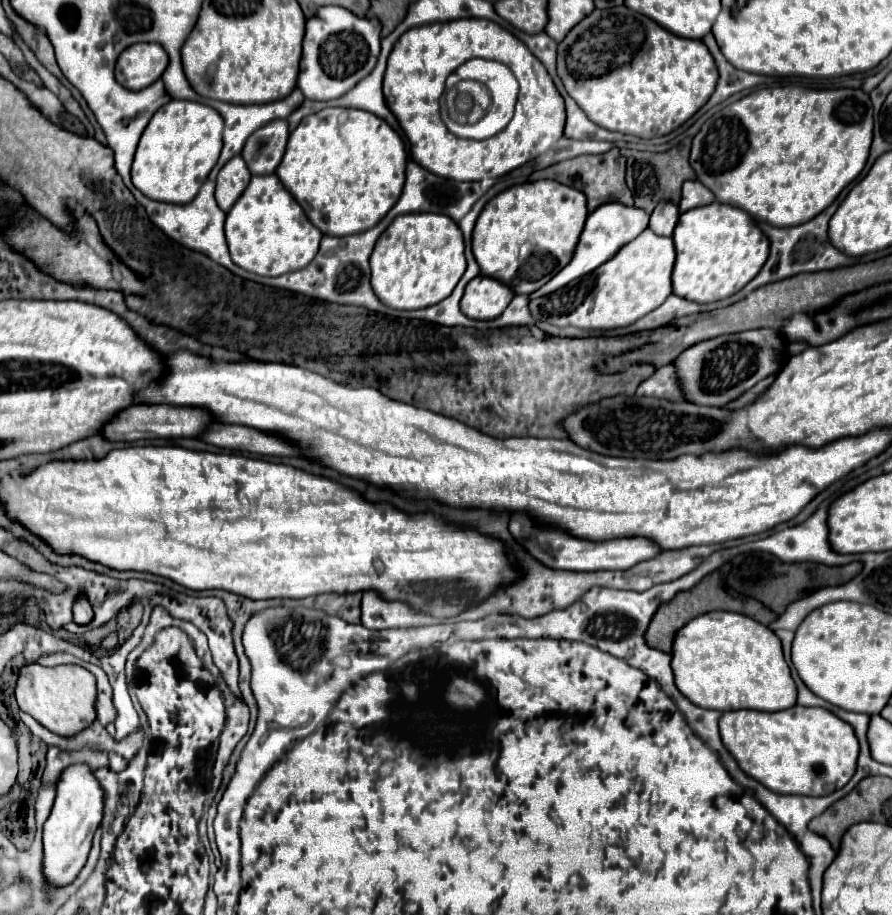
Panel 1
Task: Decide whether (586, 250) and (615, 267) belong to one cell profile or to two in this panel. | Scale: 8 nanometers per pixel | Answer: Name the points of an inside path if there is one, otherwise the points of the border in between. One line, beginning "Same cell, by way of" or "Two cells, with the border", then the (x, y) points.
Two cells, with the border (552, 293), (567, 286), (572, 280), (585, 276), (592, 272), (592, 270), (596, 270), (598, 266), (608, 262), (626, 244), (633, 242), (648, 228)

